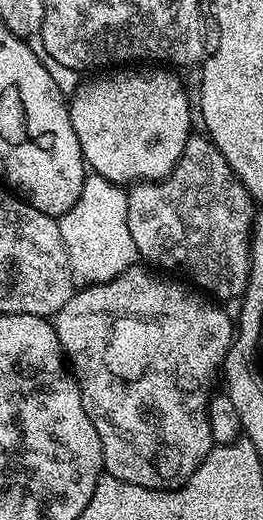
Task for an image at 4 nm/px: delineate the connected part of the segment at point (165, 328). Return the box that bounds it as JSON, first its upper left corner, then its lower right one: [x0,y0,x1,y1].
[53,268,237,489]

